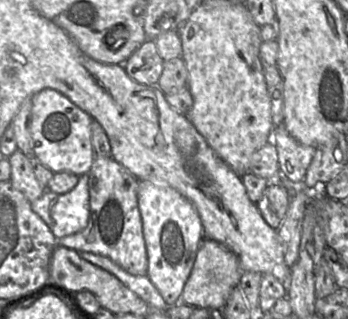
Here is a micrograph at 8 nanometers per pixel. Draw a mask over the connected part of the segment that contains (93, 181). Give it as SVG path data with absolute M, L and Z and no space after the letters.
M111 156L95 157L88 175L88 224L80 232L57 239L58 245L108 257L132 275L147 275L147 250L137 196L139 180Z

